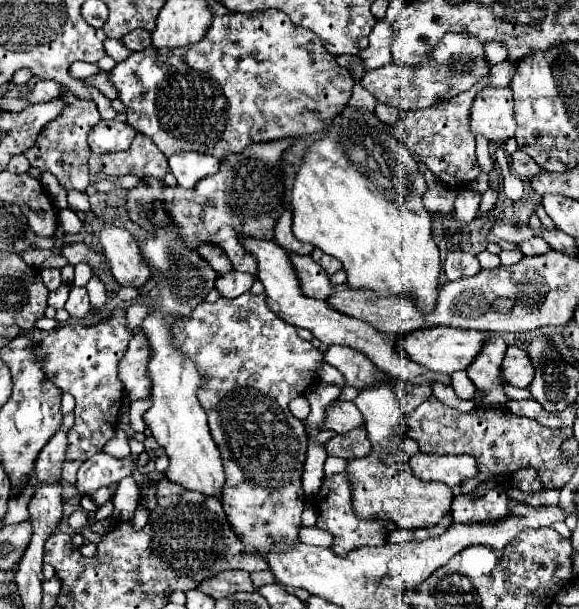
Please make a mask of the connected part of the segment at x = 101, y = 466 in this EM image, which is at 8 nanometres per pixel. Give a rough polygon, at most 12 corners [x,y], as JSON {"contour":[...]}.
{"contour":[[90,457],[78,469],[76,495],[132,475],[136,457]]}

